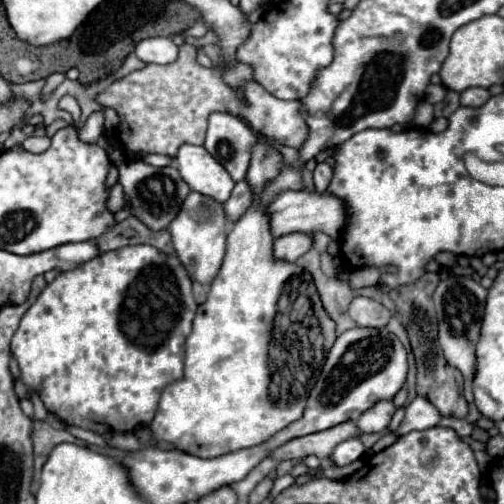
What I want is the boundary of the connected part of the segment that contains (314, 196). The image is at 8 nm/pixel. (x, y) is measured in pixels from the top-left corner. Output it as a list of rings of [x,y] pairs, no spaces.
[[[283,191],[269,205],[265,205],[265,213],[269,217],[273,237],[283,237],[295,231],[299,233],[323,231],[331,235],[333,239],[339,239],[343,225],[345,225],[345,205],[341,199],[329,193],[319,195],[315,191]]]

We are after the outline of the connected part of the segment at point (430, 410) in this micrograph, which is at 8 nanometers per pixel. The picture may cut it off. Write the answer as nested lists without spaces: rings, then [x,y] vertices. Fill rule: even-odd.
[[[419,395],[405,407],[405,419],[395,433],[405,435],[411,431],[425,431],[439,425],[439,421],[441,421],[441,413],[437,411],[437,407],[427,397]]]

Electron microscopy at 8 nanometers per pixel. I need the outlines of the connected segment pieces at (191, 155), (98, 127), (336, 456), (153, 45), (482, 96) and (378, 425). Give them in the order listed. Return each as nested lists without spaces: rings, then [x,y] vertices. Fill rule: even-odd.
[[[181,145],[175,157],[177,171],[183,181],[197,193],[207,195],[219,203],[225,203],[235,187],[235,181],[225,173],[223,165],[217,163],[205,147]]]
[[[95,111],[85,121],[85,125],[79,129],[79,139],[83,143],[97,143],[97,139],[101,137],[101,133],[103,133],[103,113],[101,111]]]
[[[355,437],[355,439],[347,439],[341,445],[337,445],[337,449],[333,451],[331,457],[339,467],[343,467],[343,465],[349,465],[349,463],[357,461],[359,457],[363,457],[363,453],[365,453],[365,445]]]
[[[149,37],[139,41],[133,53],[143,63],[173,63],[177,59],[177,45],[169,37]]]
[[[471,87],[467,91],[461,93],[461,105],[467,105],[467,107],[481,107],[487,103],[487,99],[491,97],[491,93],[483,87]]]
[[[383,399],[379,403],[375,403],[371,409],[367,409],[359,419],[357,419],[357,427],[361,433],[375,433],[375,431],[383,431],[387,429],[393,413],[397,411],[397,407],[393,405],[391,399]]]

